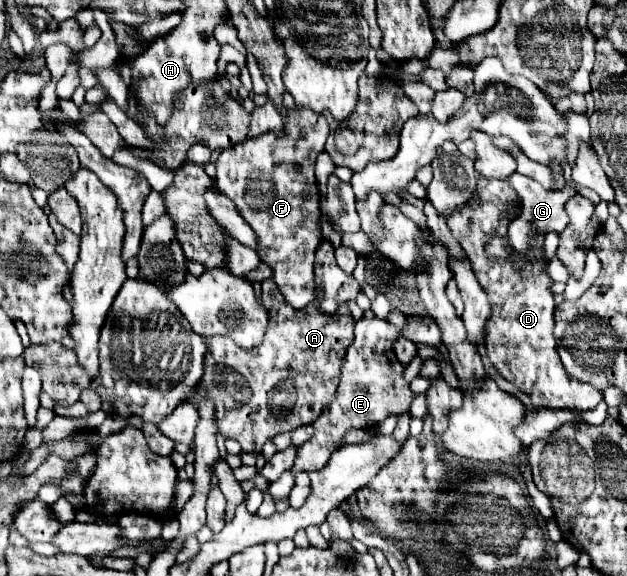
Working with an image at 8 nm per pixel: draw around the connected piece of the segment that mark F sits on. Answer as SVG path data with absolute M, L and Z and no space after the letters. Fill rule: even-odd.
M308 108L290 109L283 132L284 136L266 132L256 138L246 138L242 144L234 144L234 148L222 150L216 160L214 178L218 190L222 190L238 206L244 220L252 224L252 230L258 236L260 260L274 270L272 280L286 302L300 310L314 302L314 252L322 242L314 162L318 152L324 150L328 122L324 116Z

